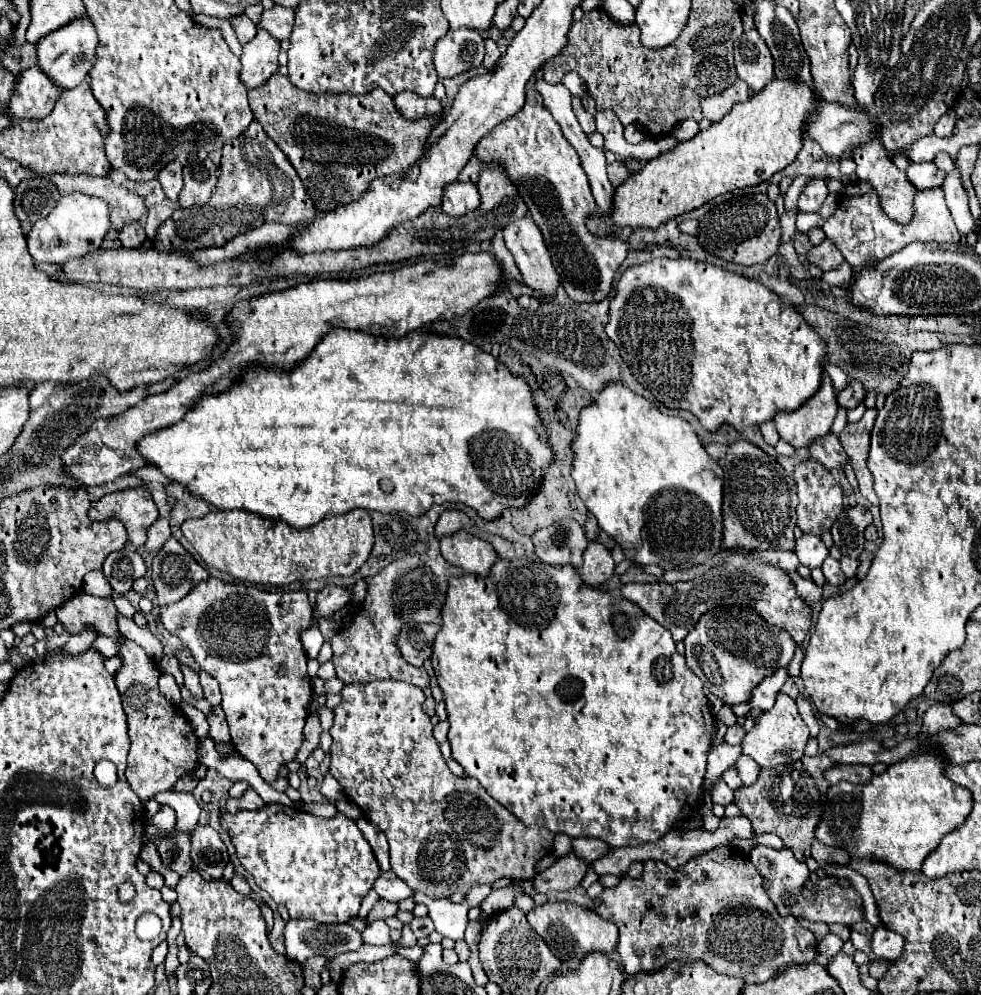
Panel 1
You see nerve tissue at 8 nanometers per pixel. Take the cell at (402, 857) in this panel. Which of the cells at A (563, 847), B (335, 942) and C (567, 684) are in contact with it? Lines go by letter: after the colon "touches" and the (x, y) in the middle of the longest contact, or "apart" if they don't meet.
A: touches (552, 843)
B: apart
C: touches (508, 808)

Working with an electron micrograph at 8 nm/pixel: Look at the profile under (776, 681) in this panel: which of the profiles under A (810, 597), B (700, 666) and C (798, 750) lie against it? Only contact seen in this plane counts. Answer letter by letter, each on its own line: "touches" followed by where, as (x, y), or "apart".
A: apart
B: touches (762, 680)
C: touches (773, 704)

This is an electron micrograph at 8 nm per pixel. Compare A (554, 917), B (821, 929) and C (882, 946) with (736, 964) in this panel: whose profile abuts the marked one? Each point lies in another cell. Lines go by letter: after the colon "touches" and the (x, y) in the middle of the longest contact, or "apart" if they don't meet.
A: touches (610, 922)
B: touches (807, 929)
C: apart

